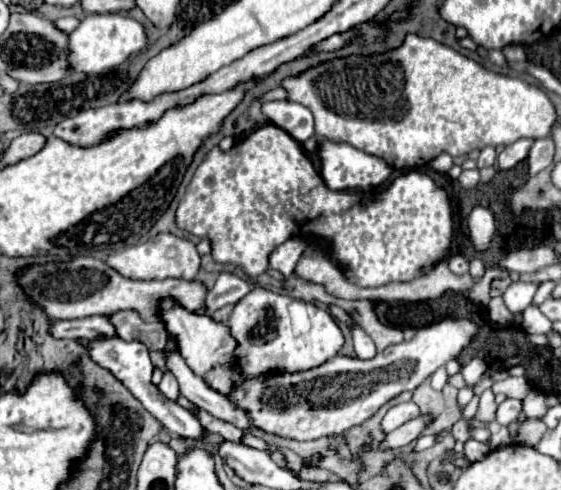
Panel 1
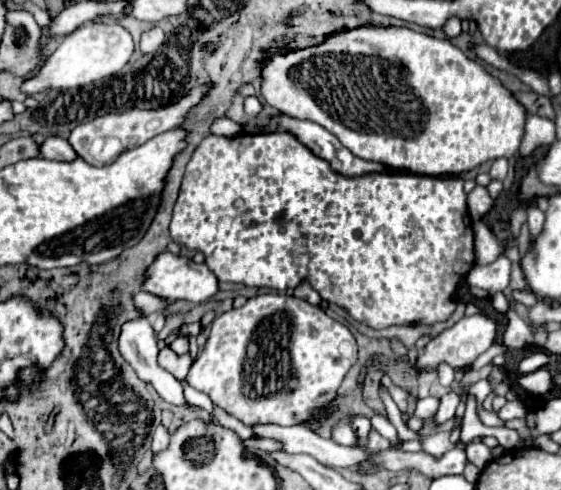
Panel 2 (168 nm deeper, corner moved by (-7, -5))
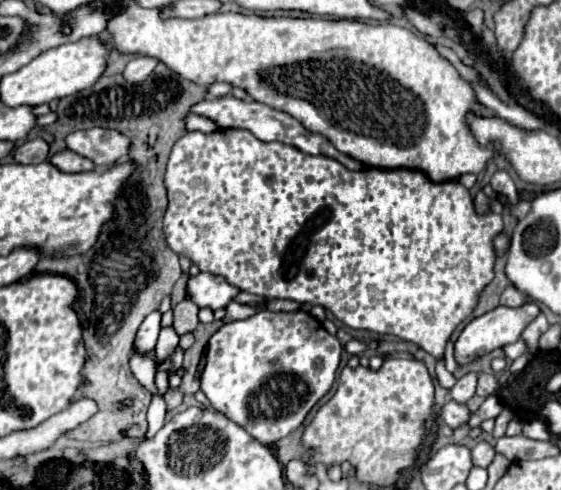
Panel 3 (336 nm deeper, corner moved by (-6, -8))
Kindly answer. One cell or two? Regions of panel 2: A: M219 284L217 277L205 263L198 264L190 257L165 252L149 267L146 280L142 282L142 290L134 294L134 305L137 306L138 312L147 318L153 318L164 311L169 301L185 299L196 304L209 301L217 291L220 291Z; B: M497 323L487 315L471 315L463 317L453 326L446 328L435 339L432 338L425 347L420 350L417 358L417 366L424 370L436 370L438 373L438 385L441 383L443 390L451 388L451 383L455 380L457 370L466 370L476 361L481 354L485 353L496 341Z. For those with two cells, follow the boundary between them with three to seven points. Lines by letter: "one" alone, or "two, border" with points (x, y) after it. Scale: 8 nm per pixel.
A: two, border (141, 290), (151, 292), (168, 301)
B: two, border (436, 370), (436, 367), (444, 361), (456, 370)

